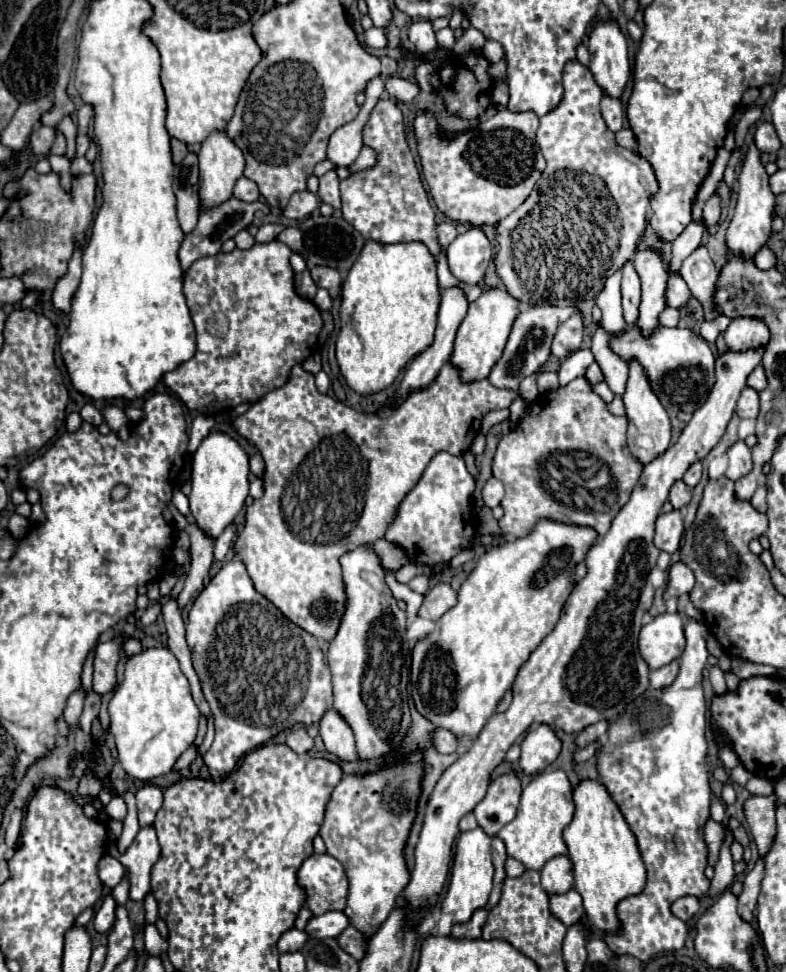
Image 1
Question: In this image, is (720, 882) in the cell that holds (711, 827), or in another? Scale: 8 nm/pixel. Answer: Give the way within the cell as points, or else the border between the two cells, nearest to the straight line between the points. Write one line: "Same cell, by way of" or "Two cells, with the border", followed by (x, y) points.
Two cells, with the border (715, 867), (717, 859), (719, 858), (721, 845), (723, 844), (723, 839), (725, 839), (726, 829)

